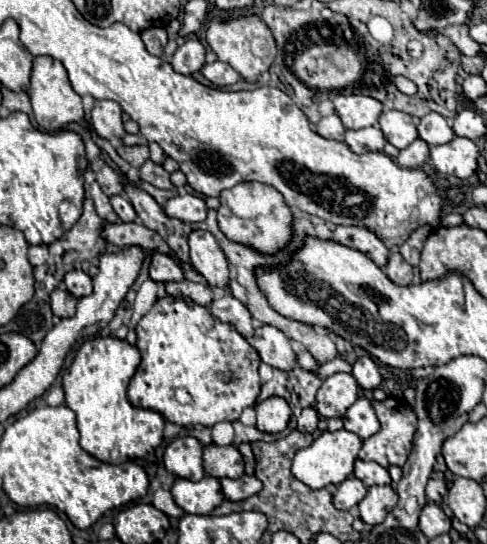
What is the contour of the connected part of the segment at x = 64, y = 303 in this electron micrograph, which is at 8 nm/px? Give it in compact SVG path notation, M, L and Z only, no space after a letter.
M56 288L52 294L50 294L50 304L52 304L52 312L58 316L58 318L70 318L76 310L76 304L78 300L64 288Z

